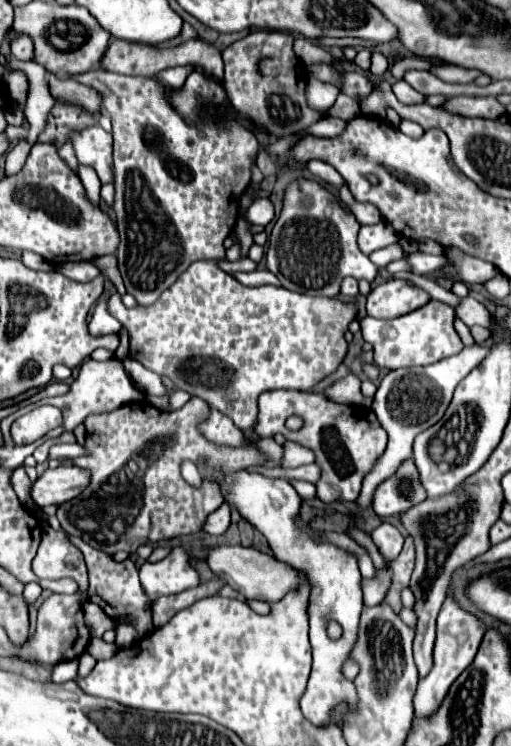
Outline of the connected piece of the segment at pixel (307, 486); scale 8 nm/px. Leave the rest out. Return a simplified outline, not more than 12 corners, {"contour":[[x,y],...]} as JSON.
{"contour":[[289,479],[301,499],[309,501],[317,497],[313,483]]}

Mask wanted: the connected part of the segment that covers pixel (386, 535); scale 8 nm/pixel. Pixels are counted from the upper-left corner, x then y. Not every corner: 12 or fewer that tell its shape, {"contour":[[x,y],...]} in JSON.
{"contour":[[391,523],[371,533],[379,553],[391,563],[403,549],[405,537]]}

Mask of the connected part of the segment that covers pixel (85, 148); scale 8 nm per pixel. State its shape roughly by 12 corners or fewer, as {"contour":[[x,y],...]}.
{"contour":[[101,127],[73,135],[81,165],[113,183],[113,137]]}

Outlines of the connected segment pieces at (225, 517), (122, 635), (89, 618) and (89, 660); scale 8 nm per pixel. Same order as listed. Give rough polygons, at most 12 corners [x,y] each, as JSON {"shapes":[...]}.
{"shapes":[[[224,501],[203,525],[211,535],[223,534],[231,523],[231,506]],[[117,625],[115,645],[129,647],[137,633],[131,625]],[[85,601],[85,623],[93,637],[115,629],[113,619],[91,601]],[[85,652],[79,657],[78,675],[88,675],[97,660]]]}

